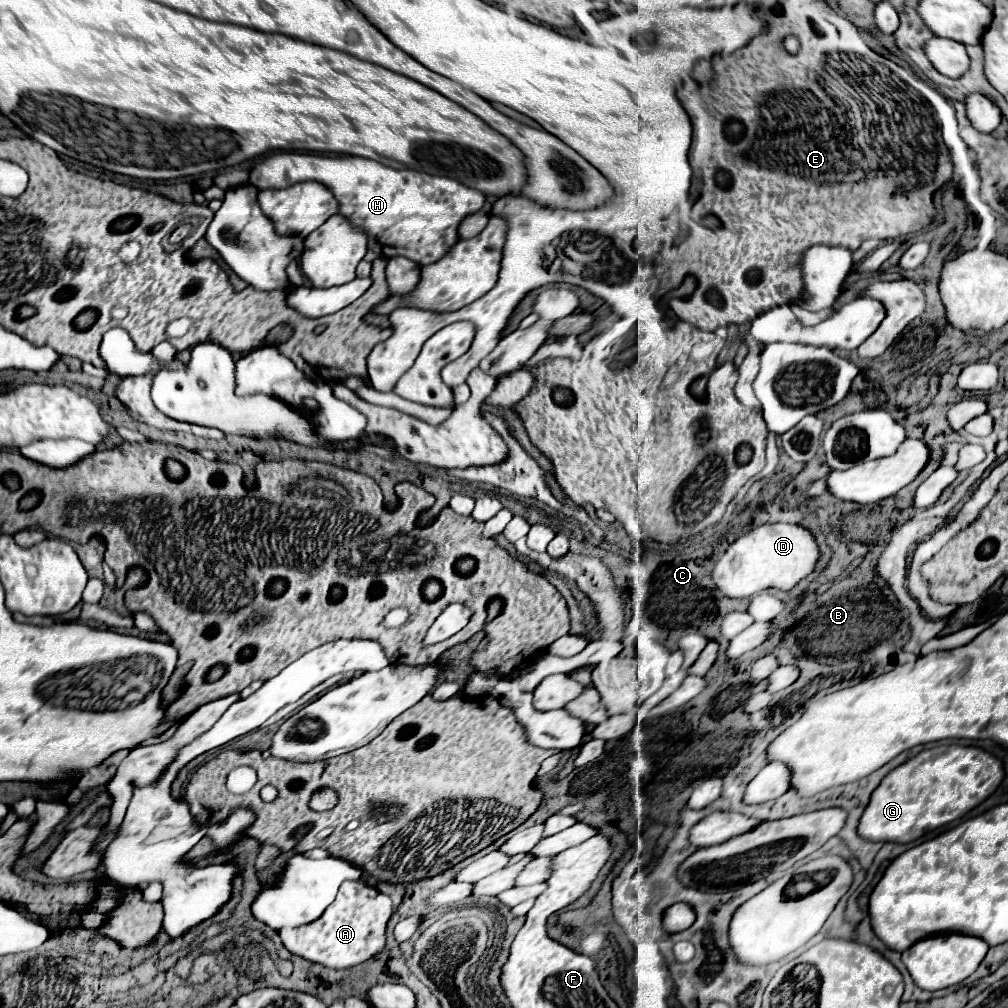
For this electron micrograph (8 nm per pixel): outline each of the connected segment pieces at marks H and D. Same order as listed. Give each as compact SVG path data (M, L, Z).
M276 152L260 160L250 170L250 184L258 190L264 188L286 188L298 182L316 180L322 182L332 190L336 200L340 202L340 214L344 214L352 224L360 226L368 234L368 248L374 250L378 256L392 258L392 256L406 256L420 266L432 264L440 260L450 246L458 240L456 228L462 218L470 212L476 212L484 204L484 194L460 184L458 180L446 176L432 176L418 170L394 170L384 166L376 160L368 158L354 158L354 156L318 156L318 154L304 154L304 152Z
M762 524L734 540L712 568L716 588L728 598L752 598L762 590L790 590L814 570L818 546L806 528L796 524Z

